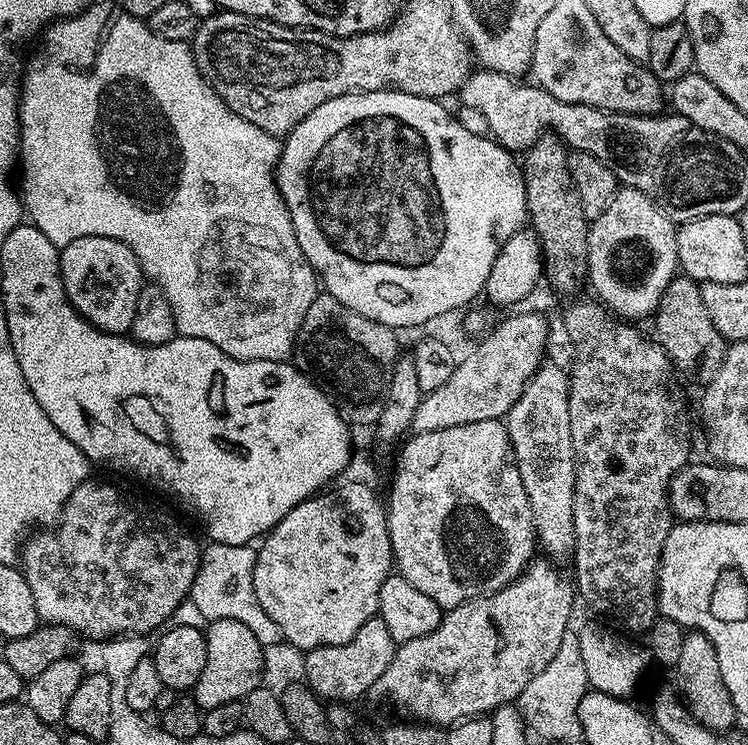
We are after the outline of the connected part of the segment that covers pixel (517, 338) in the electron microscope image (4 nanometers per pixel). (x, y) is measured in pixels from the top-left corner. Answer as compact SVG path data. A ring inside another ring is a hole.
M538 313L506 317L465 360L463 357L457 363L446 386L421 395L411 431L430 434L430 430L450 430L450 426L466 426L470 422L503 421L514 402L518 402L526 382L540 369L547 344L548 324Z

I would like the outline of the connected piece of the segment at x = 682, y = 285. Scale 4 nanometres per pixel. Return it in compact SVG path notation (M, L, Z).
M677 274L666 286L666 294L662 294L662 302L658 302L654 313L656 332L654 339L662 346L662 350L671 360L673 369L692 380L697 380L700 386L707 386L714 374L722 370L724 355L728 353L729 341L718 334L718 326L710 319L706 305L702 302L700 284L689 276Z

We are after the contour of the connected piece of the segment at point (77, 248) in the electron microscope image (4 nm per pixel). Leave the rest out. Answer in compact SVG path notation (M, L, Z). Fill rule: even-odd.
M87 236L74 238L69 244L59 249L60 277L64 283L70 302L78 310L83 320L89 320L100 332L124 334L131 329L134 322L134 310L138 310L138 294L146 283L146 277L140 270L138 258L134 258L134 250L114 238Z

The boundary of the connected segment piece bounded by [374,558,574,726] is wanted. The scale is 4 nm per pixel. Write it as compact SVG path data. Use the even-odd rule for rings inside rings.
M547 558L533 559L532 563L524 569L524 573L513 584L508 584L497 592L491 592L488 596L475 596L472 600L462 602L456 608L447 609L441 615L440 624L434 630L430 630L430 634L426 634L422 638L414 638L410 642L397 647L386 674L382 674L382 678L378 678L374 689L375 695L378 694L382 699L389 700L392 704L397 704L408 715L405 717L411 718L416 722L435 724L437 726L451 726L459 723L461 720L472 719L474 716L491 714L504 704L512 704L519 701L522 690L526 690L526 685L530 683L530 678L535 678L550 663L550 658L554 658L558 645L562 643L562 638L570 631L568 619L572 616L574 584L569 577L567 580L556 568L559 567Z

